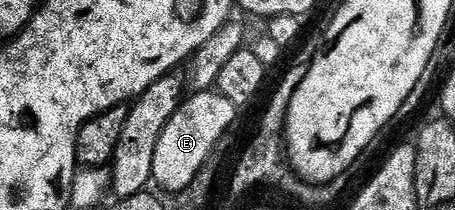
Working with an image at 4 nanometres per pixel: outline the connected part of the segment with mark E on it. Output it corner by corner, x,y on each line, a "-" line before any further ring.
200,90
195,94
197,96
190,97
189,95
177,112
173,114
173,117
170,118
169,124
166,126
164,132
162,132
161,140
158,142
154,153
152,179
156,184
160,183
168,192
184,194
191,187
204,164
217,151
216,143
227,134
228,127
235,122
236,116
238,116
238,109
232,105
230,98
220,95
219,91

